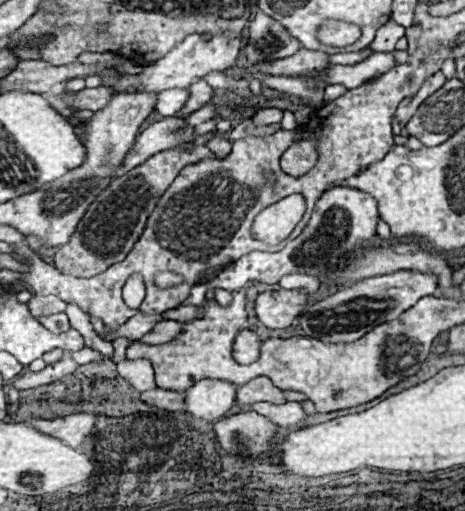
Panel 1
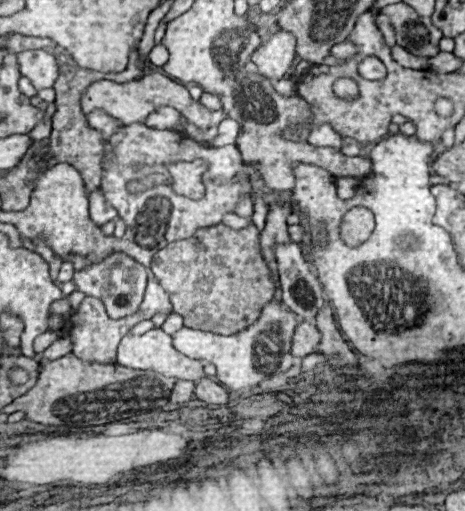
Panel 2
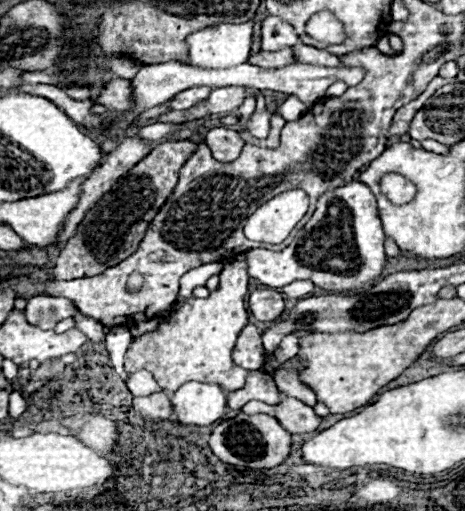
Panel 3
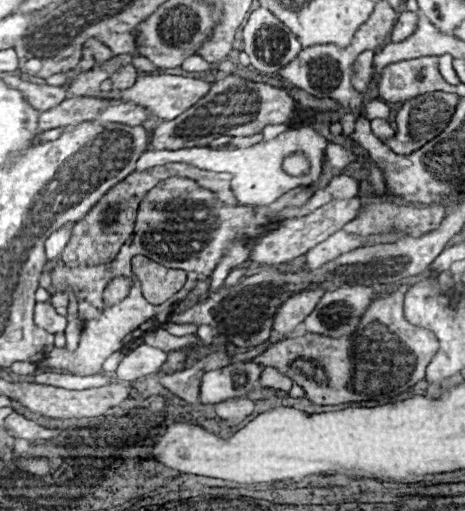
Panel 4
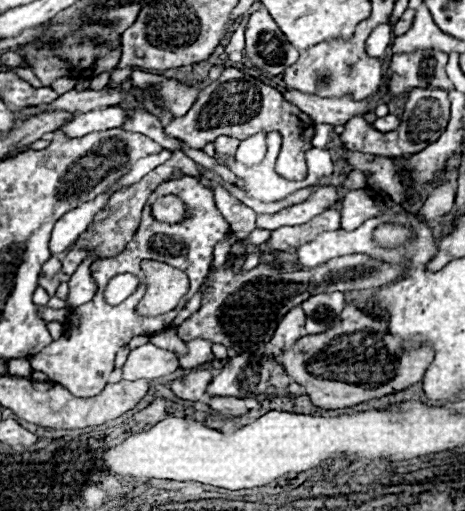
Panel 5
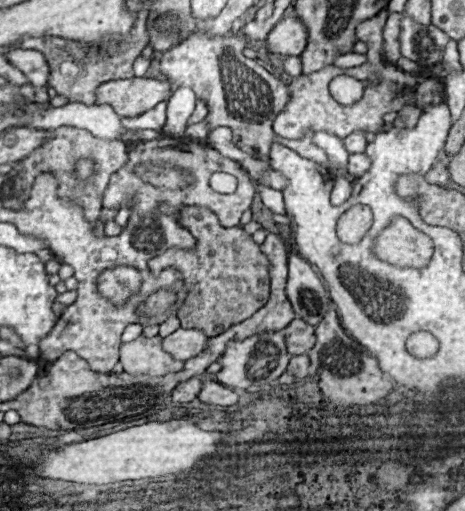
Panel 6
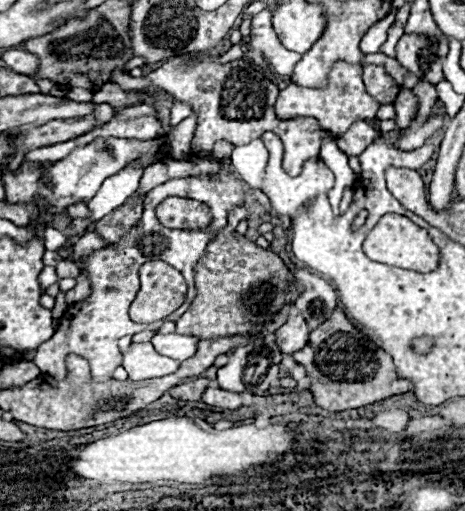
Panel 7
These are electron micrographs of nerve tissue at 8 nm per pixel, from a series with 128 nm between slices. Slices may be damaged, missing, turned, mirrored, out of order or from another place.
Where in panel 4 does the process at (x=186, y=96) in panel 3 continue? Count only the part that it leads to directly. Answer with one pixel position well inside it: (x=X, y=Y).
(x=119, y=114)

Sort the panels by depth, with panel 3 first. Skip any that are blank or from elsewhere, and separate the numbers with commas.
3, 1, 4, 5, 7, 6, 2

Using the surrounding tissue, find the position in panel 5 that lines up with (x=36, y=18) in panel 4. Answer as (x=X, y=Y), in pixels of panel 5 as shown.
(x=36, y=14)

